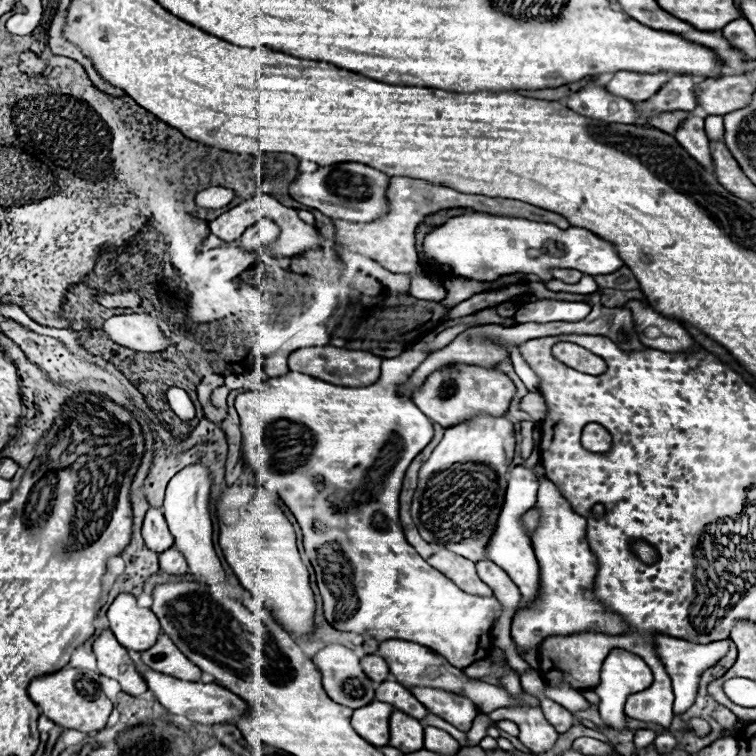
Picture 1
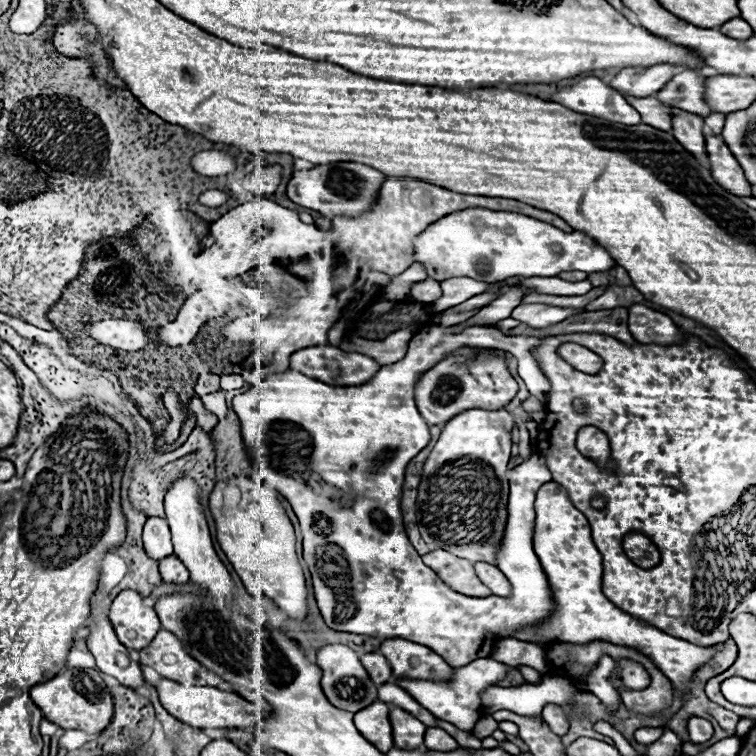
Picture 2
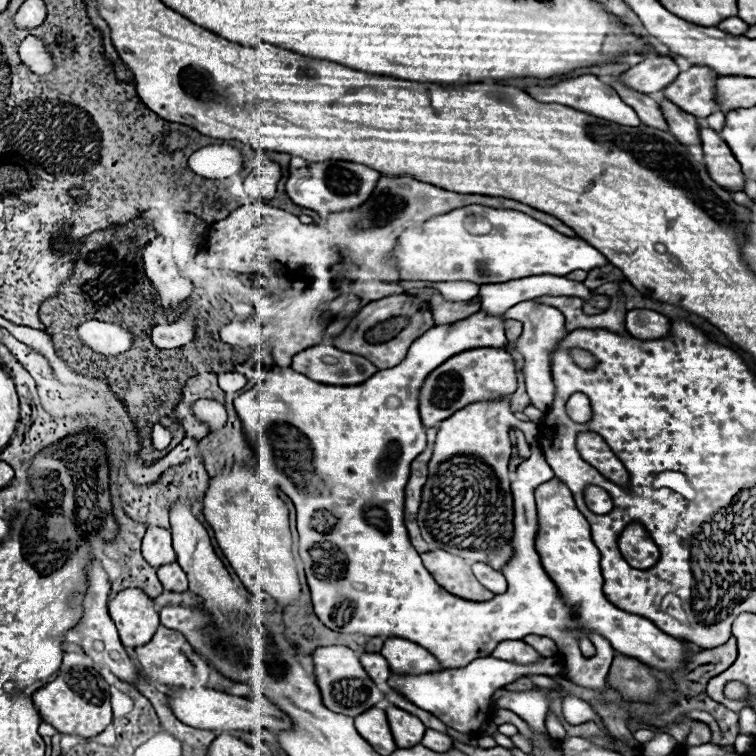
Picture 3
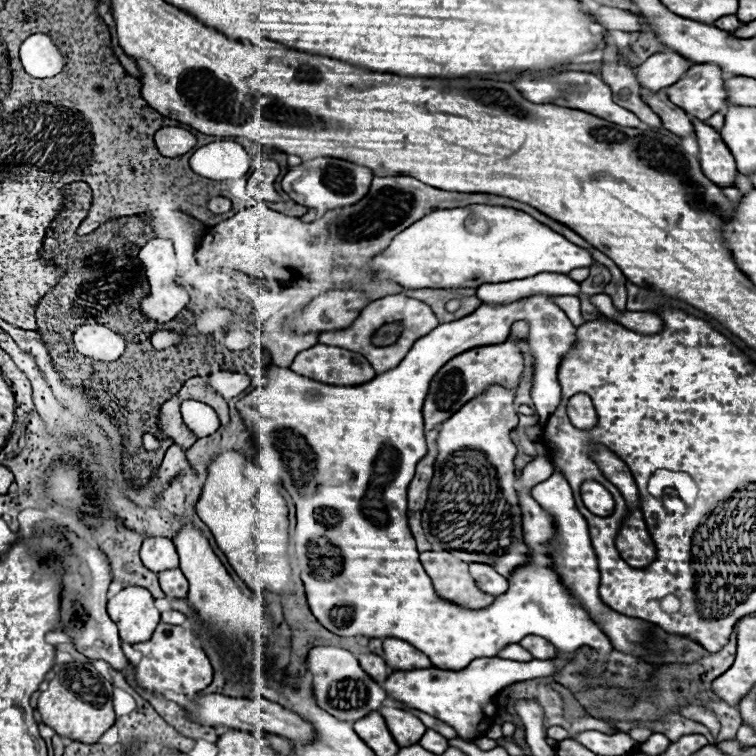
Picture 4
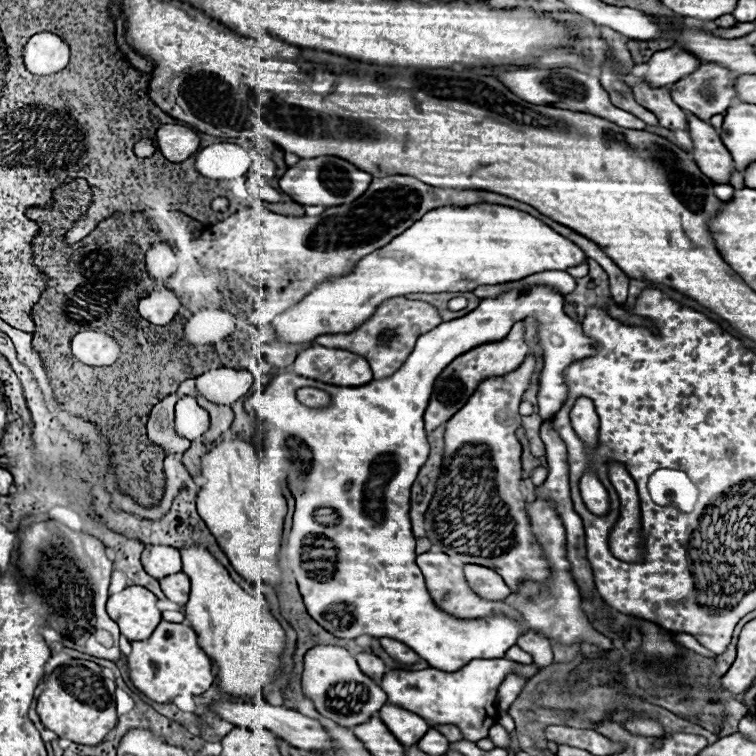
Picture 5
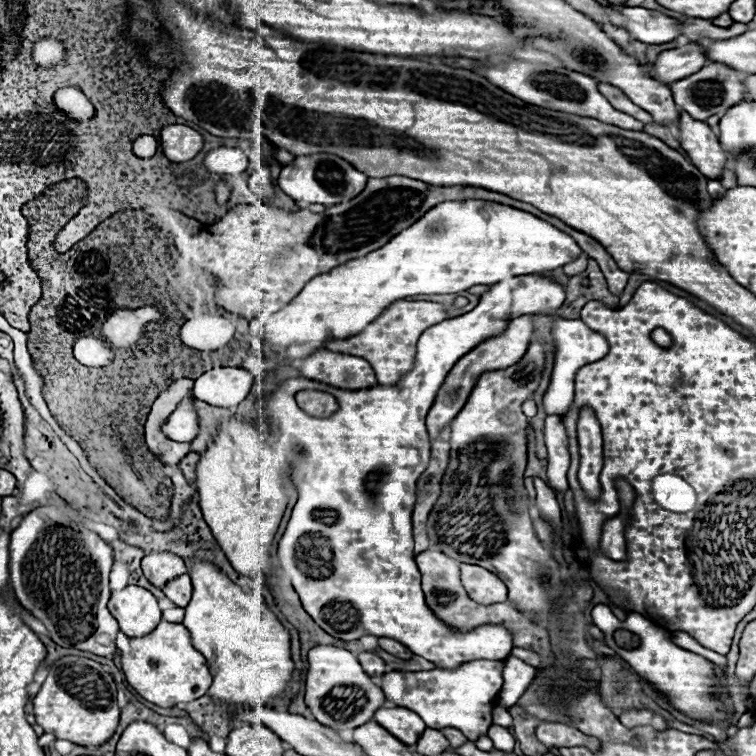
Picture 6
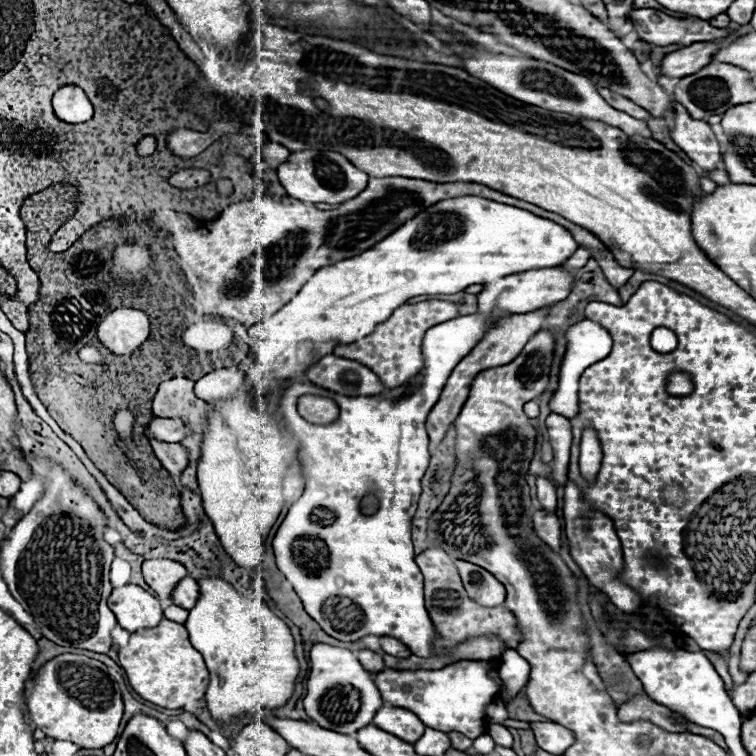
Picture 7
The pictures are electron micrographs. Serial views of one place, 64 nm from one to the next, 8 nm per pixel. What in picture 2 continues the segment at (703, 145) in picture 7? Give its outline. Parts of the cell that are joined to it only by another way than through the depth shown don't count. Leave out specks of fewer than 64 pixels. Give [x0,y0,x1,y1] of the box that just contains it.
[706,134,750,196]

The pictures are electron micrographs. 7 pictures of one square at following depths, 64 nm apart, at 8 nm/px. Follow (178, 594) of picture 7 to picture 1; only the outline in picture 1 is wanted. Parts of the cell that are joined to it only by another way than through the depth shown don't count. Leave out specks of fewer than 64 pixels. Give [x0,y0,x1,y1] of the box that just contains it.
[160,546,188,576]

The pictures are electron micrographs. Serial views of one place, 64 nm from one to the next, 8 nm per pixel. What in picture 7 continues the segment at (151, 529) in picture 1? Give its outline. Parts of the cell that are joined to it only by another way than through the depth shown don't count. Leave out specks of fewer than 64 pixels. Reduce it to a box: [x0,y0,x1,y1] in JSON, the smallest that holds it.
[142,560,188,602]

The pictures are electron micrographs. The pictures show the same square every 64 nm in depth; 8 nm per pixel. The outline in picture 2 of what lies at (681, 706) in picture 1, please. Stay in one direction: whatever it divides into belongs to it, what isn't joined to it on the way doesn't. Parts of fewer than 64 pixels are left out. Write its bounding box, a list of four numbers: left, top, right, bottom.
[514,482,716,690]

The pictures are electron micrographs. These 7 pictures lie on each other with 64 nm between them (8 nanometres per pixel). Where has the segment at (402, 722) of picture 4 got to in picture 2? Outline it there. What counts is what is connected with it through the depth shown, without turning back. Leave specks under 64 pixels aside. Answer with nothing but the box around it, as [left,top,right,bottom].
[390,708,426,750]

